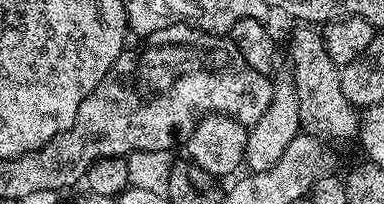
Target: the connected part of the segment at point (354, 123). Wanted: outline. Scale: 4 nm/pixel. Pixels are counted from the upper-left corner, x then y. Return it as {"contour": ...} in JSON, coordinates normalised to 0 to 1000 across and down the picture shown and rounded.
{"contour":[[[786,118],[755,186],[755,284],[766,299],[766,446],[781,510],[784,652],[831,676],[852,706],[901,696],[930,662],[938,613],[935,544],[896,471],[896,431],[885,431],[885,324],[854,275],[839,211],[839,172],[826,142]]]}

